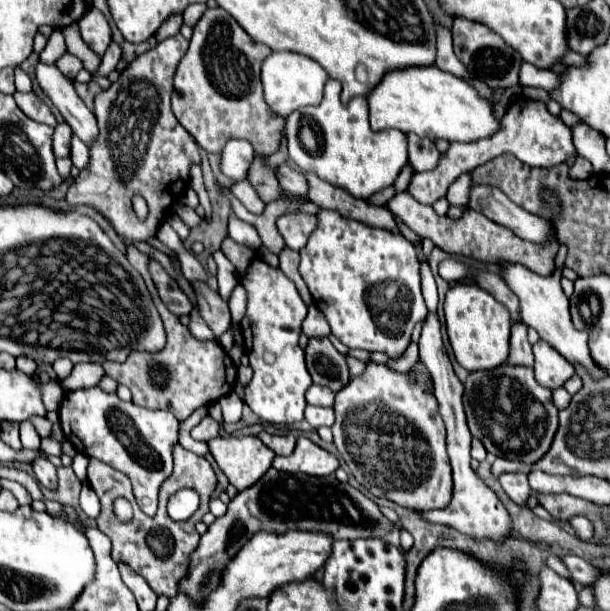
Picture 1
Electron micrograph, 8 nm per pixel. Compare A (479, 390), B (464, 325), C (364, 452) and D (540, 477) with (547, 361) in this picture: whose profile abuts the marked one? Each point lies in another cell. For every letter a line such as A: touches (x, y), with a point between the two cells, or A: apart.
A: touches (539, 382)
B: apart
C: apart
D: apart

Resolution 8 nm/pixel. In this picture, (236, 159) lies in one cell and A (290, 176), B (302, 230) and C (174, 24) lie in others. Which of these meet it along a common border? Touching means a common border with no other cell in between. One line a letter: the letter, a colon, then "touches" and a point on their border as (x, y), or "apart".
A: apart
B: apart
C: apart

